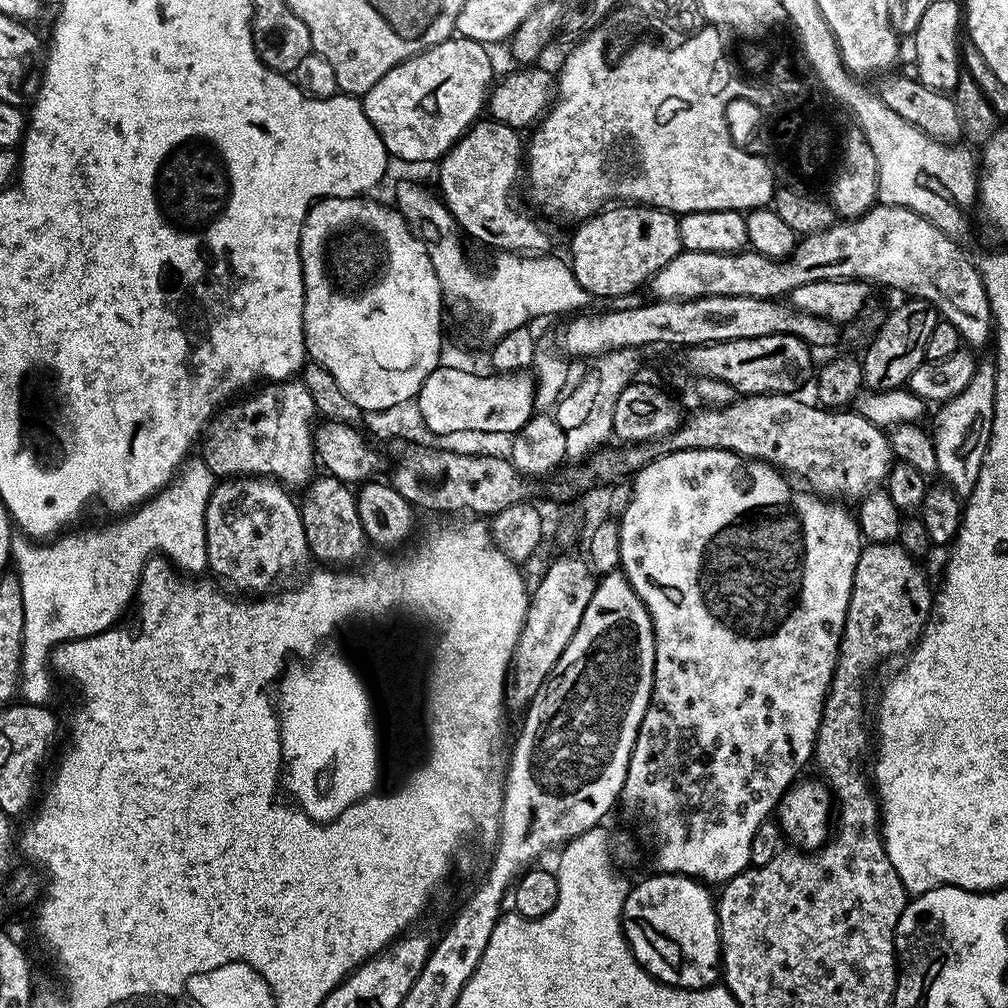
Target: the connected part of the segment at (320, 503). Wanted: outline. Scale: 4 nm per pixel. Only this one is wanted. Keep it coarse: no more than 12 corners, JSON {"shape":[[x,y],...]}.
{"shape":[[327,474],[300,500],[309,553],[348,566],[368,546],[356,495]]}

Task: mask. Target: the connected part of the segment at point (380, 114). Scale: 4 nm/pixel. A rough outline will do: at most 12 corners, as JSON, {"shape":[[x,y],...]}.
{"shape":[[444,40],[364,93],[389,157],[436,162],[481,119],[485,45]]}

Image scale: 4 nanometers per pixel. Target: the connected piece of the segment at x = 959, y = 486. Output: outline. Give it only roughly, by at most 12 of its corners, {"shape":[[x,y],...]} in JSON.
{"shape":[[995,359],[936,412],[938,473],[968,497],[992,440]]}

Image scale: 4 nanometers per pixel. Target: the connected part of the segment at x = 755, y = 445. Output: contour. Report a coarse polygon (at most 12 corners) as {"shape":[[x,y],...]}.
{"shape":[[744,394],[671,433],[724,448],[863,500],[856,410]]}

